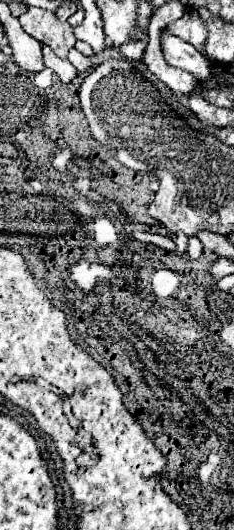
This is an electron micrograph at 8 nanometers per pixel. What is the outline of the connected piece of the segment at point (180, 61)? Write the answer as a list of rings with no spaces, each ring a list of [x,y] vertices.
[[[162,28],[160,36],[162,36],[162,54],[170,66],[190,72],[198,82],[208,82],[208,78],[216,76],[212,64],[194,46],[190,46],[188,42],[184,42],[174,34],[166,34],[166,28]]]

